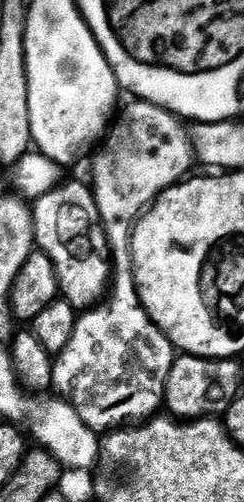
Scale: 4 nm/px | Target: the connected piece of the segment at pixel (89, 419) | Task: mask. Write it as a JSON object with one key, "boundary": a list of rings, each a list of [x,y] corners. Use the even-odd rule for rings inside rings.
{"boundary":[[[145,99],[132,101],[123,111],[124,108],[115,116],[106,138],[99,144],[91,160],[93,163],[90,186],[98,205],[100,223],[104,226],[108,238],[112,261],[110,286],[103,301],[88,308],[77,318],[74,337],[70,337],[70,345],[66,345],[66,349],[62,349],[55,356],[52,368],[52,387],[55,394],[67,399],[84,423],[97,433],[105,433],[104,431],[110,430],[111,427],[123,428],[133,421],[147,421],[165,406],[166,381],[176,363],[178,352],[162,328],[148,316],[148,310],[140,300],[140,290],[136,284],[136,265],[132,256],[132,235],[135,234],[137,224],[145,211],[156,202],[157,197],[193,174],[192,166],[196,163],[196,155],[198,159],[198,147],[193,136],[191,139],[184,128],[187,127],[185,120],[173,111],[148,103]]]}

